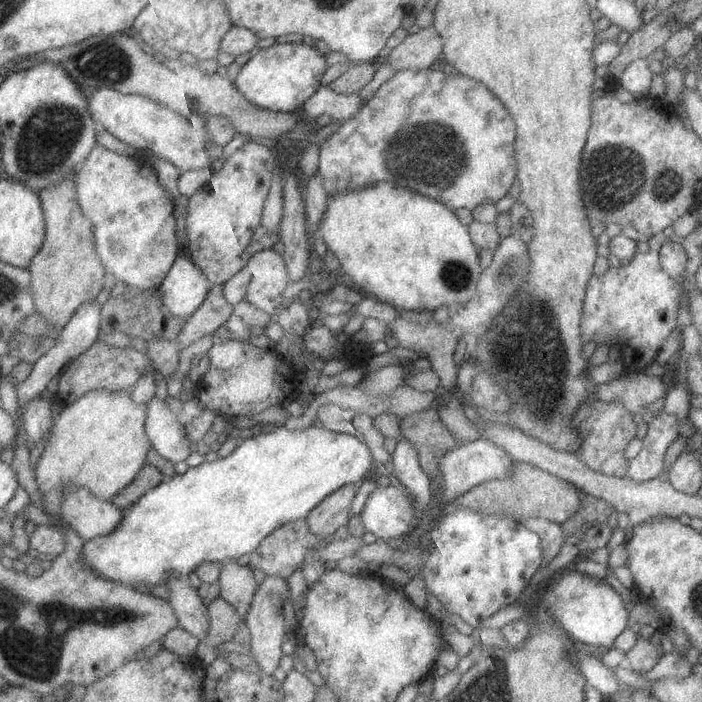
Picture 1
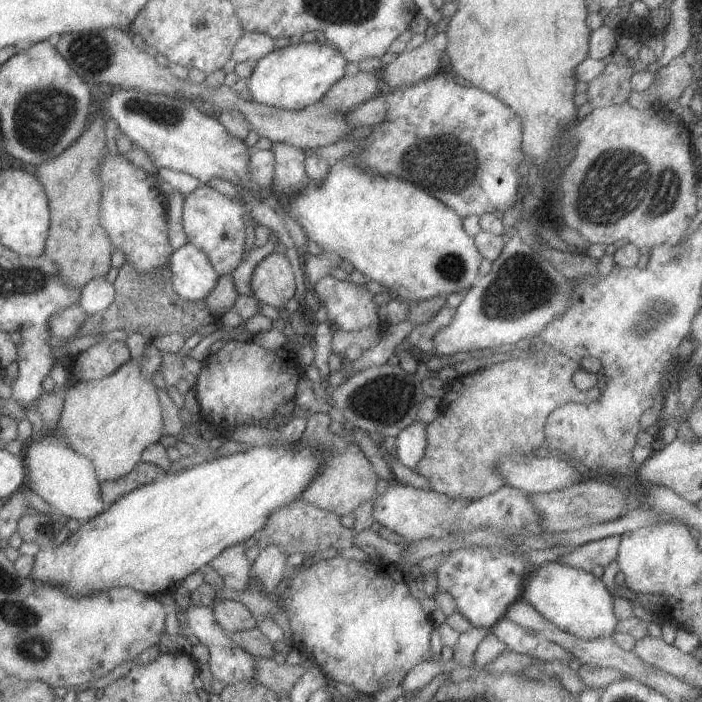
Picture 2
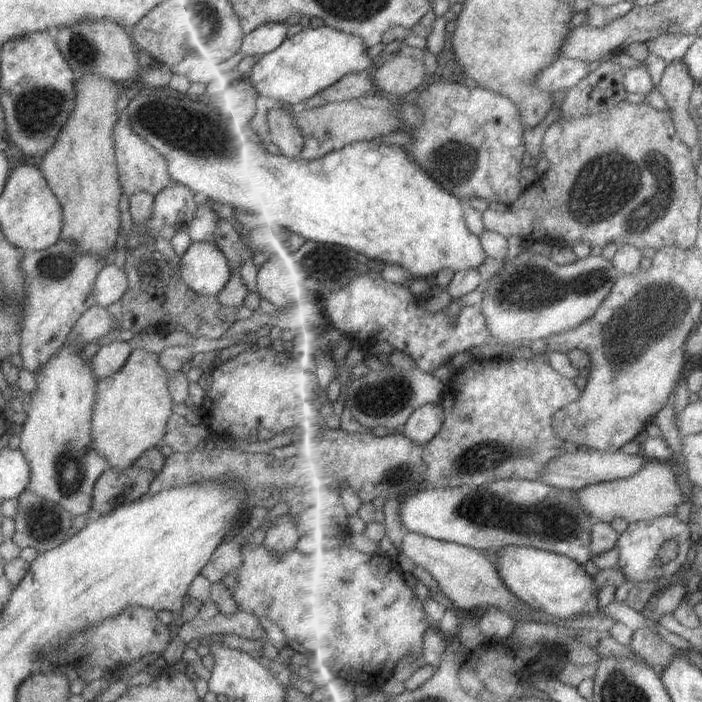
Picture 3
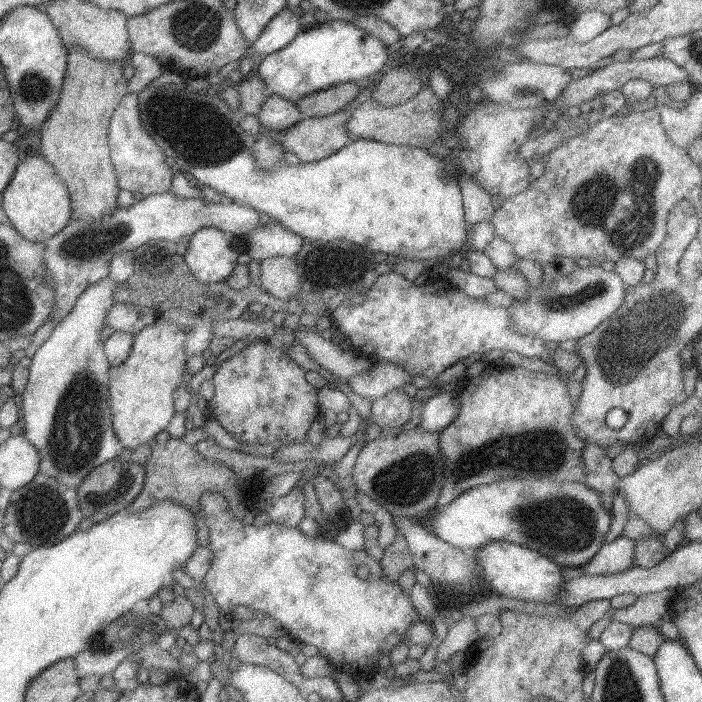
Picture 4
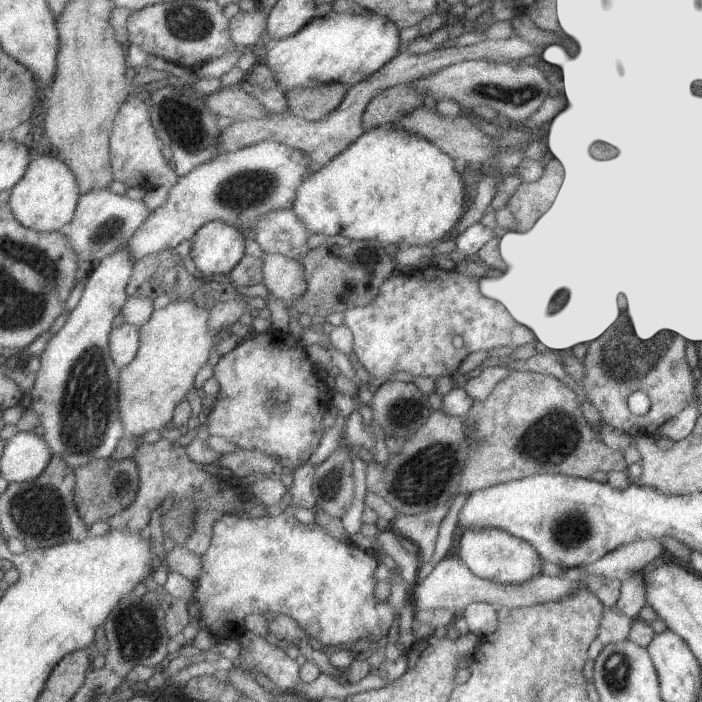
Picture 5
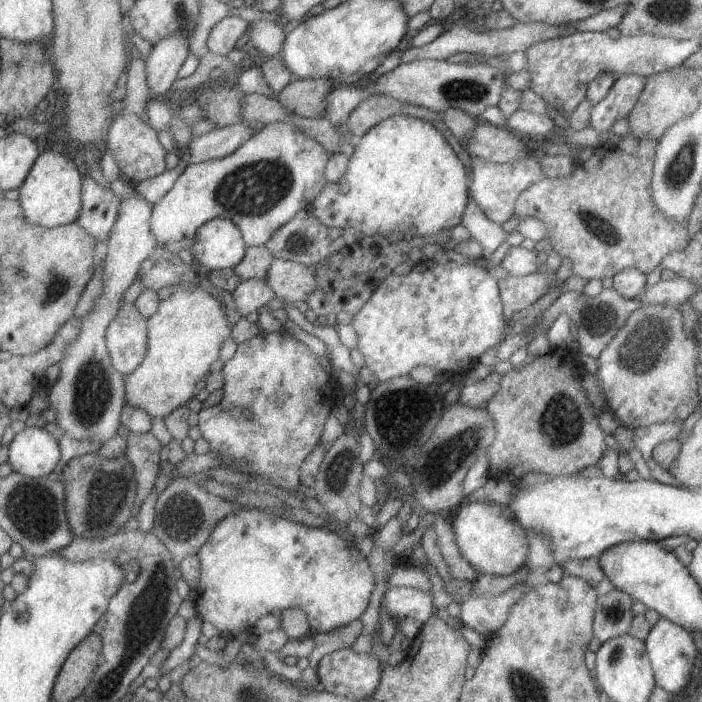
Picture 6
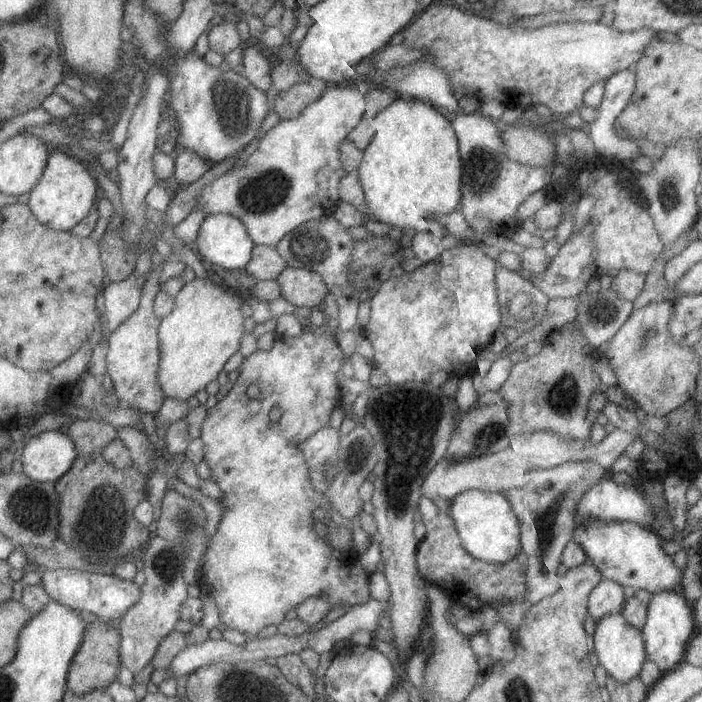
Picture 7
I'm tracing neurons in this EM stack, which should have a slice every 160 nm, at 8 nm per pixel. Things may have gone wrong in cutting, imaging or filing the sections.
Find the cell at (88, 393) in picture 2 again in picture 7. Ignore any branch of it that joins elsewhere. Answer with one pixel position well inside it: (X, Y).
(206, 327)

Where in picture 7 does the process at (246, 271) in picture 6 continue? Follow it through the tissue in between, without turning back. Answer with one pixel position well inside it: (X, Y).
(266, 264)

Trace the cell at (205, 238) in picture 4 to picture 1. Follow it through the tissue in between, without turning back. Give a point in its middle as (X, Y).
(183, 290)

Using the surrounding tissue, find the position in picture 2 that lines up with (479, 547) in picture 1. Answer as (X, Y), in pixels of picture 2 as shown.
(482, 553)

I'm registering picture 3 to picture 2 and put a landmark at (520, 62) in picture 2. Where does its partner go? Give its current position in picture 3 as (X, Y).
(519, 57)

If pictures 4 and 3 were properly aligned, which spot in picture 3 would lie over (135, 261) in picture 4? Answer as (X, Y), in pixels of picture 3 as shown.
(136, 266)

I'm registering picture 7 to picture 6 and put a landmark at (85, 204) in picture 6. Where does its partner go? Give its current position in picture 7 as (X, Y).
(88, 210)

